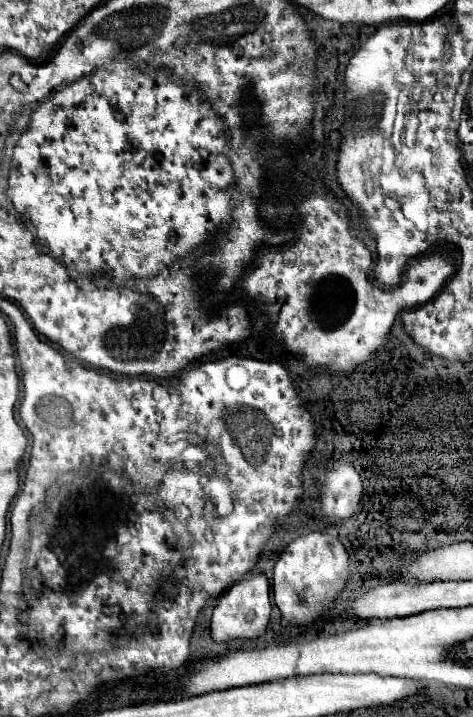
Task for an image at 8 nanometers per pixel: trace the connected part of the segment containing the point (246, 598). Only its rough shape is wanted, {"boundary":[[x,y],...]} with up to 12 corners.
{"boundary":[[251,573],[211,617],[215,641],[253,639],[271,617],[269,581]]}

